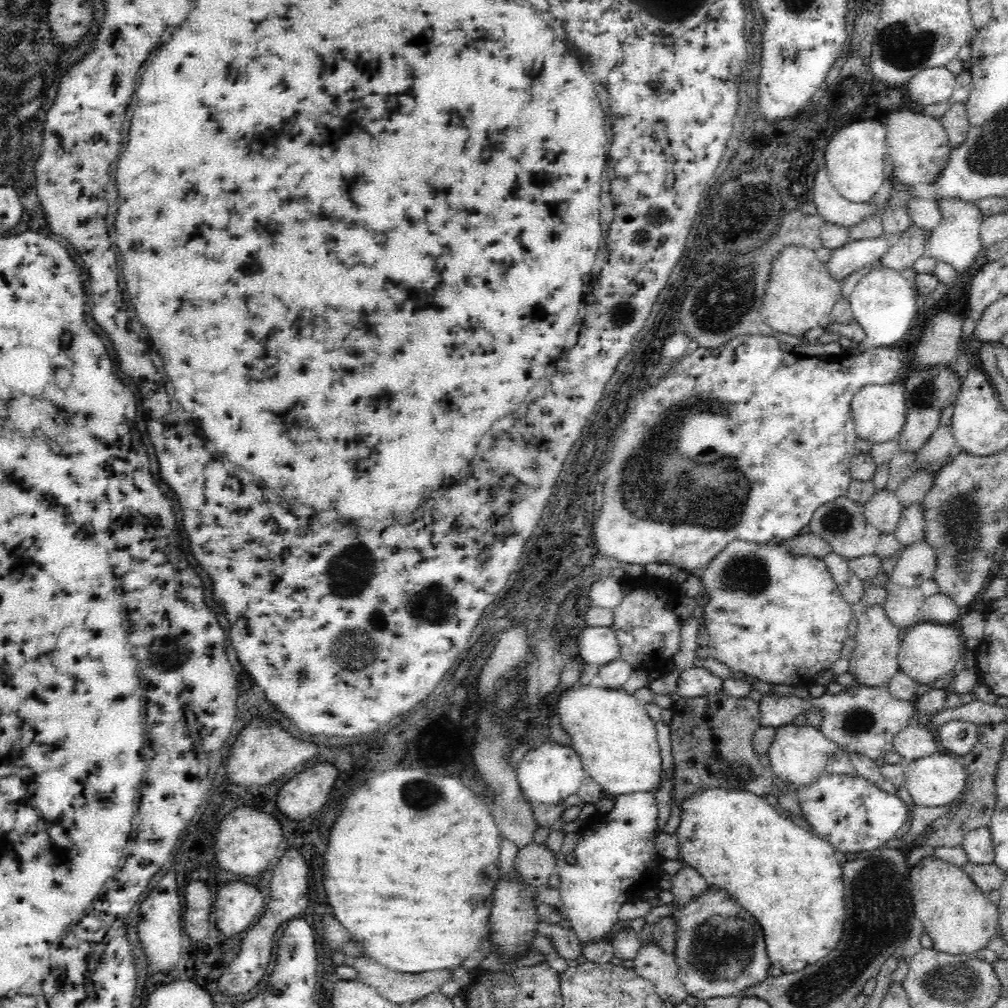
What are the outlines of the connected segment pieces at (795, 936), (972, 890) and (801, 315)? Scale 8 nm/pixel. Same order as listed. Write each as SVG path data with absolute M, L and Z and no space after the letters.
M702 788L702 792L688 796L680 804L681 821L675 833L679 840L679 856L688 865L694 867L698 874L704 877L708 887L726 888L726 893L730 893L734 899L738 899L738 903L747 912L750 912L751 916L754 916L754 919L764 930L768 958L772 961L774 967L781 969L783 973L797 972L832 953L842 939L845 920L845 888L842 878L843 860L830 843L810 830L805 830L803 827L792 823L792 819L789 816L784 816L776 806L770 805L765 798L766 795L757 796L751 792L734 792L725 788Z
M928 853L909 871L909 884L913 906L917 919L922 921L925 933L933 941L932 949L954 955L976 955L978 950L986 948L990 940L999 933L998 906L988 899L988 893L978 888L970 879L964 867L950 864L936 855Z
M791 245L784 248L778 256L774 256L770 265L772 268L770 268L770 278L768 278L760 315L776 335L795 341L798 340L800 334L816 326L826 327L835 322L832 309L835 302L842 298L841 286L838 280L829 275L826 263L822 262L812 249Z

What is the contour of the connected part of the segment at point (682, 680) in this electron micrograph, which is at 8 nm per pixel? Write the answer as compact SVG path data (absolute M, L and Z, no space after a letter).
M690 667L683 670L677 678L675 697L696 698L708 696L723 690L723 679L716 677L705 667Z

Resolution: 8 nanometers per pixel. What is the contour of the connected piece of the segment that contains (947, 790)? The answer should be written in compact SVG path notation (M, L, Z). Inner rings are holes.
M942 749L905 763L906 787L916 805L944 806L956 802L964 792L967 783L967 770L958 756L950 756Z

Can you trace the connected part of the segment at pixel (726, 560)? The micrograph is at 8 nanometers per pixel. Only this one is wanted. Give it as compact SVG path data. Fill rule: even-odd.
M734 540L720 554L717 554L713 558L706 568L699 573L699 577L700 581L702 581L702 586L704 586L705 594L708 596L702 622L709 634L709 643L707 646L711 650L711 656L722 662L722 664L726 664L732 672L742 670L748 679L763 680L771 685L794 685L800 678L804 678L804 676L814 677L826 669L830 669L830 666L840 658L842 644L844 644L844 640L848 637L848 622L854 616L852 613L852 604L844 600L840 589L837 587L831 573L821 558L794 554L790 552L788 545L784 545L784 542L775 545L762 544L762 546L758 546L758 544Z

